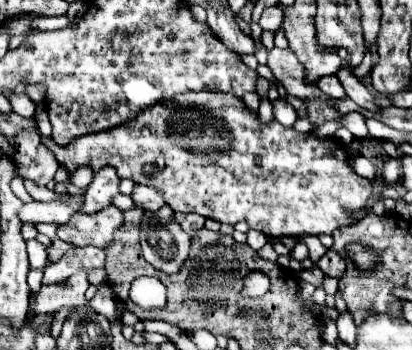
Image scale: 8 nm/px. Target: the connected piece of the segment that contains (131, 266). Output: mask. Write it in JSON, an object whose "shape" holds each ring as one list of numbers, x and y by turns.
{"shape":[[131,208,123,212,125,222,121,224,121,228,117,228,117,232,113,234,113,242,105,248,105,254,107,254,105,272,115,296,121,302,125,302,133,314,145,320,145,310,135,306,129,298,131,282,137,276,149,274,149,264,143,260,141,254,133,252,133,240,139,240,141,212,143,212,141,208]]}

